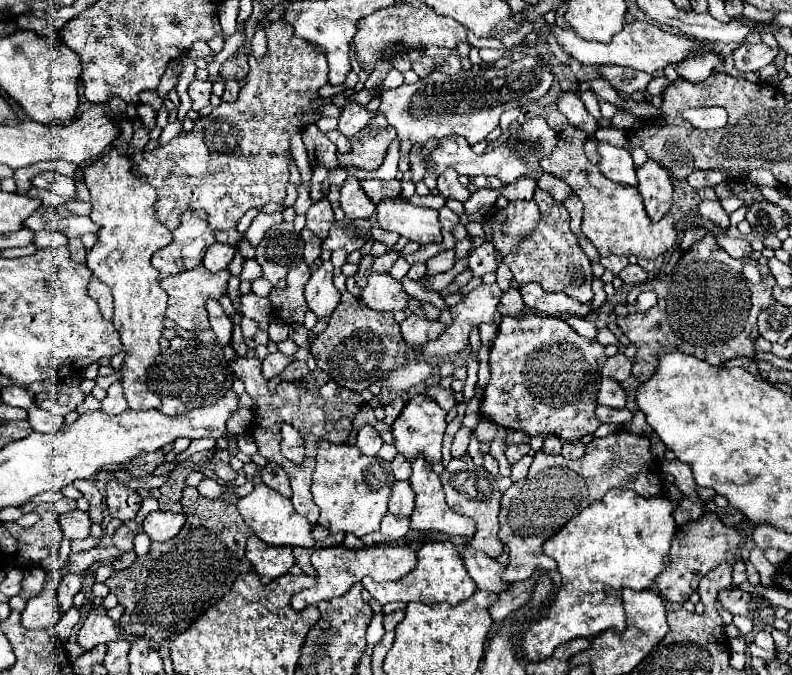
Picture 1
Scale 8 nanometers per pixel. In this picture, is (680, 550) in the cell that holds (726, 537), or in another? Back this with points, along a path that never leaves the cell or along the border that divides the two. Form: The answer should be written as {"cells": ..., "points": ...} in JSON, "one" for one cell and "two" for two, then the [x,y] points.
{"cells":"one","points":[[703,548]]}

